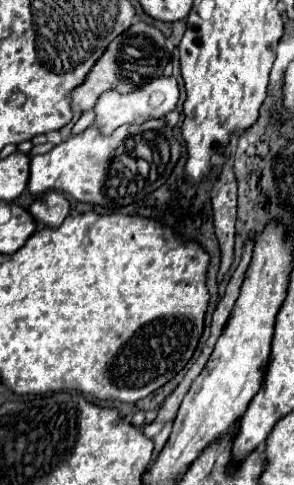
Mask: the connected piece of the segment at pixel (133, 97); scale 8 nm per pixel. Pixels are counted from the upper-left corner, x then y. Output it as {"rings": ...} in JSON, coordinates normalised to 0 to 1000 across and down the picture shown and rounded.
{"rings":[[[531,161],[531,165],[503,169],[497,177],[483,177],[476,186],[442,190],[442,194],[401,194],[388,186],[354,190],[320,219],[327,243],[320,243],[313,260],[340,276],[381,276],[415,256],[483,256],[517,243],[551,243],[599,223],[605,198],[612,198],[612,186],[605,186],[599,161]]]}

